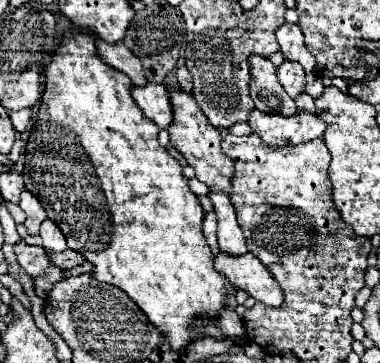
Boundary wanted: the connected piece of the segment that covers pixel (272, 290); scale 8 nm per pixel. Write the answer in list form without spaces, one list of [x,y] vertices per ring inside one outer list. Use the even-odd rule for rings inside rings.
[[[220,252],[214,258],[214,268],[224,274],[230,284],[236,288],[246,290],[256,300],[268,304],[268,306],[280,306],[282,304],[282,288],[272,278],[268,268],[256,260],[250,252],[242,256],[228,256]]]

